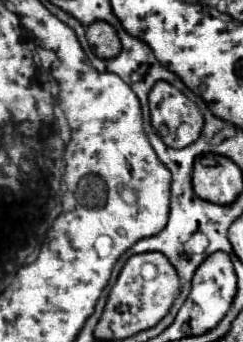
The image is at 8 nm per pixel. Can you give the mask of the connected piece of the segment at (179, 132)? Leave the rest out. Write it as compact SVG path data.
M157 81L149 93L151 123L157 135L175 149L191 145L203 129L203 113L177 87Z

